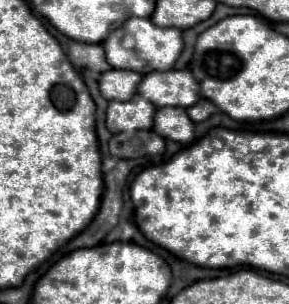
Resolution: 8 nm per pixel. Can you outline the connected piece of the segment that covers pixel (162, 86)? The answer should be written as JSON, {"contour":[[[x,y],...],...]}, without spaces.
{"contour":[[[153,71],[143,77],[139,95],[157,107],[191,107],[199,101],[199,83],[191,71]]]}

